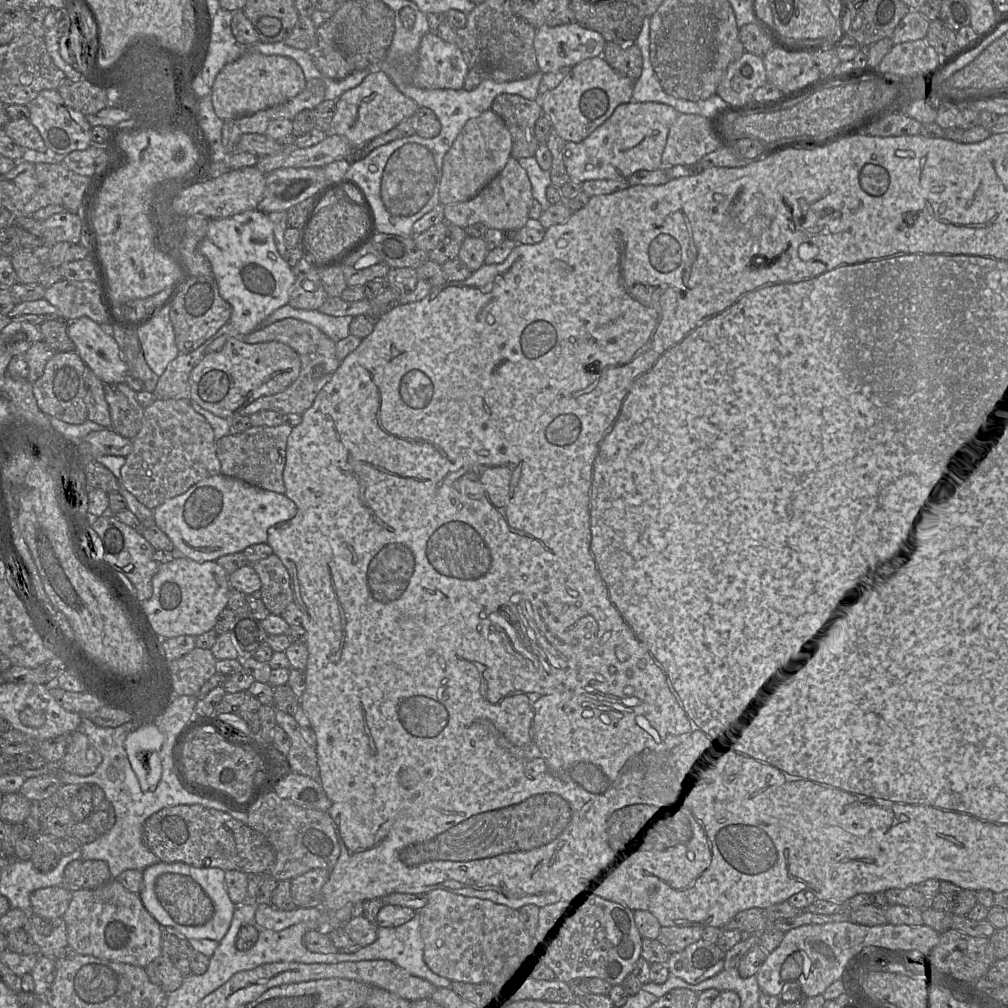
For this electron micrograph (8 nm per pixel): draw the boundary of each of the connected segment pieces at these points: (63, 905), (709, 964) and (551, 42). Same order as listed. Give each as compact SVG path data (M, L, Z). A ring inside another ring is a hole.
M61 885L34 890L30 894L31 912L44 919L64 916L72 899L72 892Z
M700 939L681 952L670 953L669 973L689 984L698 984L724 968L725 953L716 944Z
M574 21L557 26L542 26L536 29L534 37L538 68L544 74L562 68L572 68L586 59L602 56L606 43L599 33L587 29Z

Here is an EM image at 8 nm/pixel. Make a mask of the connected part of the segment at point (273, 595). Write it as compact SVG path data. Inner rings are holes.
M271 554L253 564L261 580L261 599L274 615L281 615L293 601L291 578L280 558Z

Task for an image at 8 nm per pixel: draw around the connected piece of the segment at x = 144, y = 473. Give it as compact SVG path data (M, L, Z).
M156 399L144 408L143 424L132 439L132 451L121 468L122 486L150 509L167 499L185 493L200 480L221 474L221 464L216 455L216 439L213 428L204 416L197 413L190 399Z

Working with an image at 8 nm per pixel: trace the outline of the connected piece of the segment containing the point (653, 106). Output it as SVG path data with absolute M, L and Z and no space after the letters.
M628 102L619 105L610 118L579 143L566 142L563 162L570 180L627 179L638 171L654 171L661 167L661 158L670 127L679 113L667 104Z

